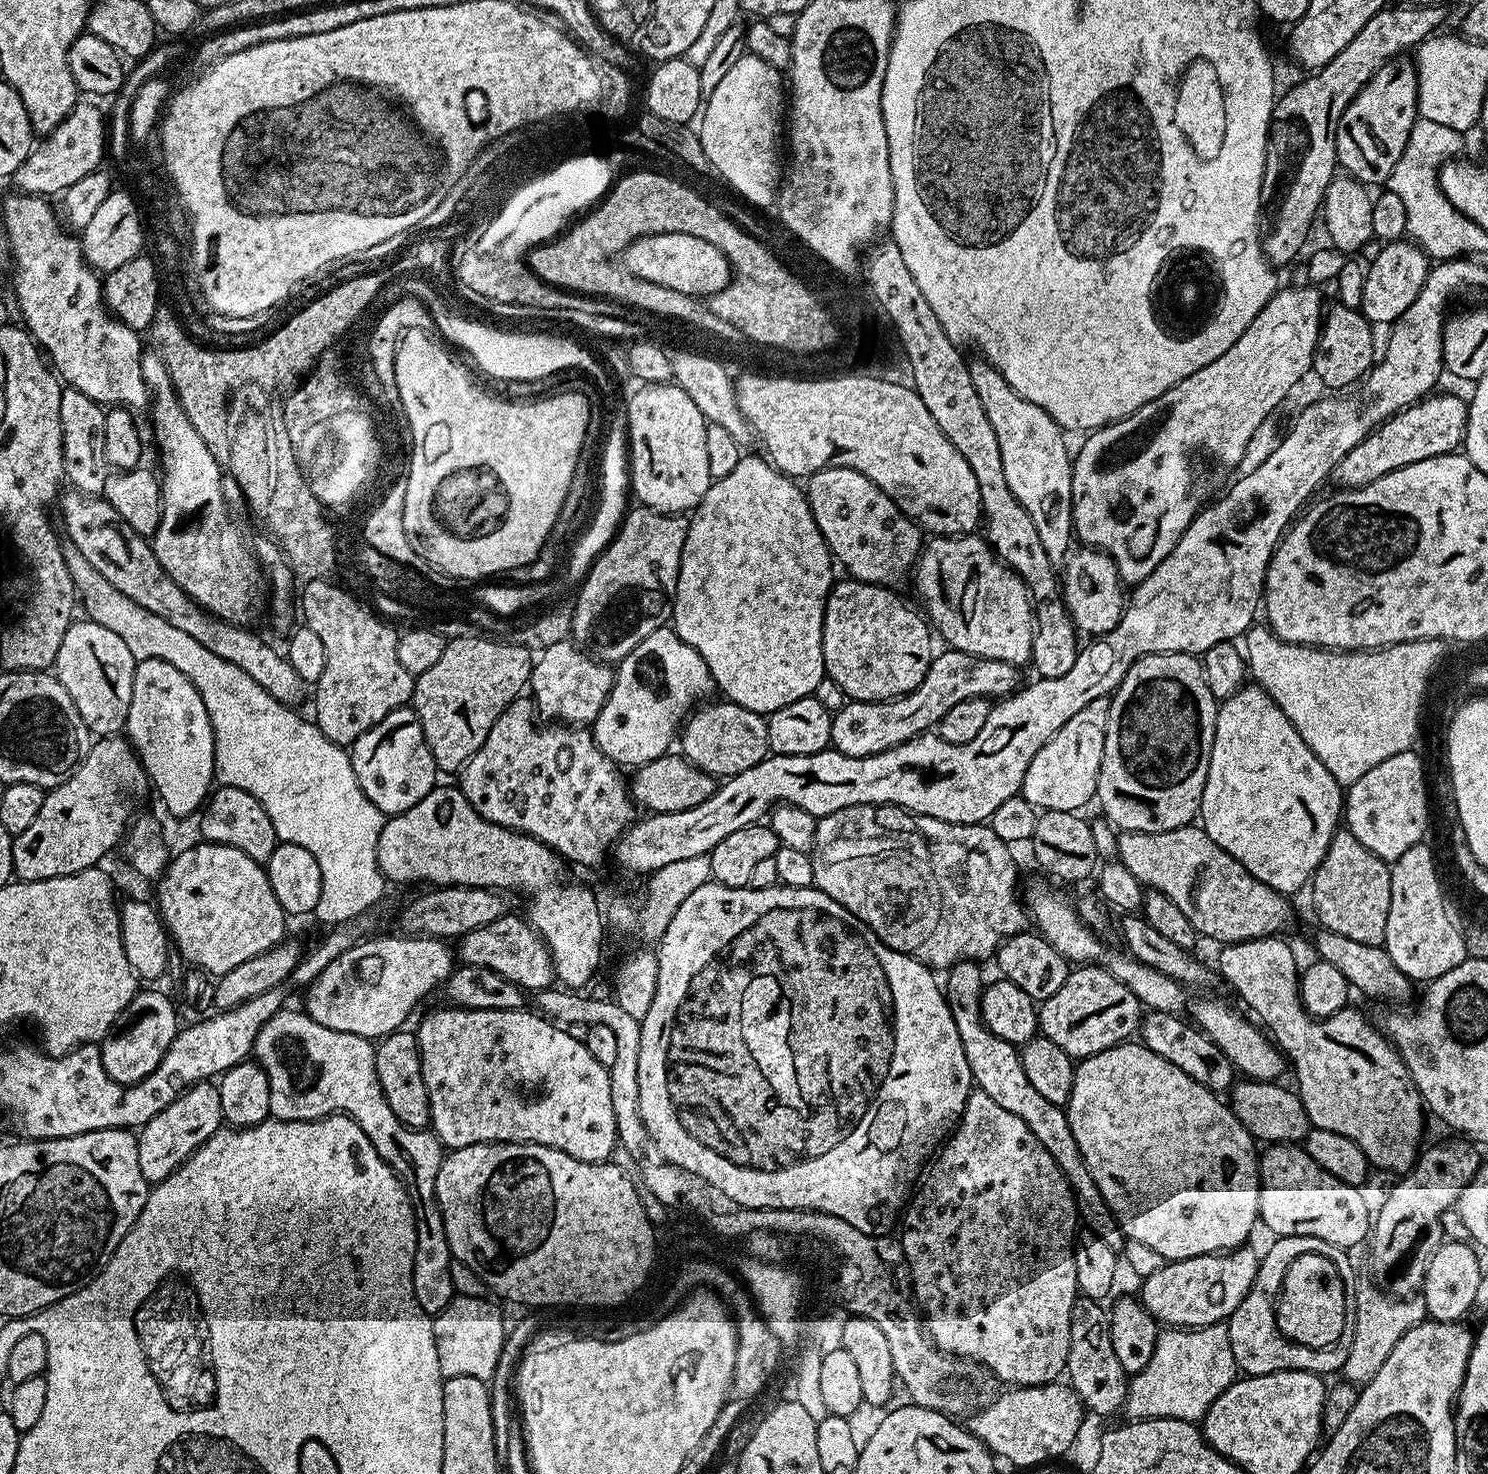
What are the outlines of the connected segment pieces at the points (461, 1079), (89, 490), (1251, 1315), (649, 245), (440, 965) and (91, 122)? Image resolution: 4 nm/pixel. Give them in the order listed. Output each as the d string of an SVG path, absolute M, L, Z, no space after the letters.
M443 1006L432 1012L420 1028L415 1029L416 1045L420 1051L422 1078L426 1082L426 1090L430 1098L431 1131L445 1149L455 1150L471 1144L541 1144L554 1150L562 1150L570 1154L570 1158L578 1158L582 1162L604 1162L611 1157L618 1145L616 1123L614 1122L614 1105L610 1102L610 1074L584 1044L579 1035L569 1029L553 1024L551 1020L535 1011L521 1010L470 1010L455 1006Z
M65 387L61 391L62 398L62 454L64 455L64 475L67 483L75 491L84 492L87 496L101 495L106 486L106 478L110 475L110 469L106 462L106 411L105 405L94 402L94 398L86 398L82 390Z
M1282 1236L1273 1241L1268 1248L1268 1253L1260 1256L1260 1269L1254 1278L1254 1286L1250 1286L1250 1294L1242 1298L1238 1310L1234 1310L1234 1314L1226 1321L1230 1347L1233 1350L1237 1369L1244 1376L1261 1376L1286 1370L1302 1370L1317 1374L1339 1373L1343 1364L1347 1362L1347 1355L1350 1354L1351 1342L1348 1336L1341 1338L1334 1346L1314 1350L1286 1339L1278 1330L1276 1321L1276 1300L1280 1297L1280 1287L1286 1278L1286 1270L1290 1262L1294 1262L1294 1258L1302 1254L1331 1252L1333 1251L1332 1244L1322 1242L1322 1238L1310 1238L1309 1236L1299 1238Z
M654 232L651 236L639 236L633 240L622 253L623 267L634 276L658 286L666 286L670 290L678 290L678 294L690 294L697 298L707 298L718 294L732 280L732 267L722 254L719 244L706 242L706 238L694 238L694 234L681 232Z
M373 935L346 950L346 954L328 960L326 970L306 989L308 1016L330 1030L358 1034L371 1041L401 1031L408 1015L448 979L454 967L454 952L435 936L395 935Z
M87 100L79 101L70 114L59 123L54 131L47 133L42 144L37 143L31 155L15 171L12 183L17 191L25 195L59 195L72 184L84 178L86 174L97 171L106 154L108 144L108 124L100 106L94 106Z

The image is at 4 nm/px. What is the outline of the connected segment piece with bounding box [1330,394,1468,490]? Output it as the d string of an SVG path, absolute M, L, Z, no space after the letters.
M1429 394L1424 399L1411 404L1410 407L1397 412L1392 419L1384 421L1380 427L1372 431L1365 440L1358 442L1358 446L1354 446L1354 450L1350 450L1350 454L1346 454L1346 458L1342 458L1342 462L1338 462L1338 466L1334 466L1330 477L1331 483L1336 483L1335 487L1340 490L1361 488L1394 470L1402 470L1414 462L1422 462L1426 458L1453 455L1464 442L1464 431L1468 425L1468 404L1465 397L1463 400L1460 396L1436 395Z

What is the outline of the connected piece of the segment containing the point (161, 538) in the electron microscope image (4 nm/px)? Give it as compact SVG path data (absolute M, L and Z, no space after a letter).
M148 350L141 355L142 362L142 378L146 382L148 391L150 393L150 413L152 412L152 428L156 431L156 444L160 447L160 464L164 467L164 476L162 472L162 499L164 501L164 513L160 519L158 530L150 538L150 543L154 554L158 558L158 562L166 570L166 574L170 574L170 578L174 578L174 582L178 582L178 586L182 586L182 590L188 597L193 600L195 604L200 604L212 613L214 616L220 616L224 620L231 620L233 622L252 622L248 620L256 620L260 616L260 611L266 608L266 576L262 571L262 565L256 559L253 549L248 548L240 541L240 532L236 529L236 524L232 521L232 516L228 513L228 504L224 501L224 484L220 481L222 477L222 469L218 461L214 458L214 454L210 454L210 450L206 446L206 442L202 442L201 434L198 434L194 426L191 425L190 418L187 417L186 410L183 409L182 402L178 398L178 394L172 385L170 378L170 370L166 370L166 362L160 357L159 352L155 350Z

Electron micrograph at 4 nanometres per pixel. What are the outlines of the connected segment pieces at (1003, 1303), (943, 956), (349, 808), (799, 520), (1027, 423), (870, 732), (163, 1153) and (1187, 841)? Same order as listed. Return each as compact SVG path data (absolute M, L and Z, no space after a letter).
M973 1090L968 1095L959 1124L939 1149L931 1168L923 1177L919 1187L915 1189L910 1203L903 1209L904 1237L899 1237L898 1240L904 1250L904 1261L908 1263L910 1287L915 1303L922 1309L922 1319L929 1341L941 1352L962 1356L966 1360L973 1360L975 1364L982 1365L983 1368L989 1368L997 1380L1008 1386L1031 1386L1059 1381L1068 1367L1070 1318L1074 1310L1074 1302L1078 1298L1074 1274L1074 1242L1078 1231L1078 1213L1076 1196L1062 1170L1058 1170L1058 1162L1050 1158L1046 1146L1042 1146L1042 1142L1038 1142L1038 1138L1030 1134L1030 1126L1026 1126L1026 1122L1022 1122L1018 1114L1010 1114L1010 1110L998 1106L998 1102L990 1098L990 1094Z
M916 815L914 824L908 830L902 830L900 836L898 836L898 828L896 828L896 832L892 832L892 838L890 838L890 828L886 828L880 838L868 836L868 840L862 838L862 840L854 840L854 842L836 842L836 846L830 846L830 848L812 846L810 853L814 870L812 882L820 891L825 892L830 898L834 898L834 902L838 902L846 910L850 910L850 914L858 917L887 948L913 956L927 968L947 970L953 968L960 960L984 962L987 956L988 959L995 957L996 949L1000 947L1003 940L1008 940L1014 934L1025 931L1029 927L1029 909L1026 907L1021 893L1020 896L1016 893L1016 864L1012 861L1012 852L1013 849L1006 842L1002 842L1002 838L998 838L998 834L994 834L994 830L987 823L955 824L954 822L942 822L938 818Z
M65 539L60 549L83 615L98 626L106 626L106 630L114 630L137 662L164 659L182 670L200 691L213 724L215 779L223 787L241 788L254 797L270 814L277 841L297 844L314 854L314 862L322 870L322 894L315 919L331 926L375 909L386 887L378 866L378 834L386 817L362 794L362 786L354 778L351 755L323 736L311 719L303 720L296 713L299 711L266 694L246 670L218 658L198 638L190 638L178 626L170 626L166 618L150 614L150 610L126 598L122 590L114 590L86 562L74 542Z
M741 455L738 466L726 474L726 478L713 480L706 490L702 502L691 513L687 521L688 533L682 546L682 558L677 574L675 599L672 602L671 627L706 662L712 675L712 683L717 689L725 692L731 703L742 706L746 710L754 710L761 714L771 714L782 710L782 706L790 706L790 702L798 702L802 698L813 695L818 686L826 678L824 655L822 654L822 630L824 629L824 611L828 596L832 592L834 577L834 557L828 550L828 544L822 538L818 526L814 522L814 514L808 505L808 498L803 487L800 488L795 479L784 475L779 468L773 466L763 455Z
M983 358L974 359L969 363L968 370L970 372L970 382L974 382L974 390L978 394L978 402L982 402L982 410L986 410L986 418L990 418L990 426L994 428L994 438L998 438L998 454L1002 456L1002 471L1006 474L1006 486L1010 490L1010 494L1014 494L1014 498L1018 498L1018 502L1022 502L1022 510L1026 510L1026 514L1030 514L1030 518L1034 522L1034 527L1038 529L1038 539L1042 541L1043 548L1046 549L1046 558L1050 558L1052 567L1060 570L1063 569L1065 561L1070 555L1071 544L1074 544L1074 529L1072 527L1072 462L1073 457L1068 456L1068 444L1064 441L1065 433L1060 425L1055 424L1050 418L1050 414L1046 414L1046 410L1042 410L1042 406L1034 406L1034 402L1030 402L1026 398L1022 398L1014 389L1006 382L1006 378L1002 378L1002 374L997 368L992 367L987 360Z
M944 650L944 653L933 655L932 664L926 670L926 678L912 692L898 696L894 700L848 700L832 717L830 726L831 747L847 756L873 756L882 750L890 750L902 742L910 742L910 738L923 736L939 725L940 719L958 702L966 702L970 698L1003 698L1010 696L1021 687L1021 669L1014 664L998 662L990 658L978 658L965 652Z
M215 1083L195 1084L186 1089L162 1114L154 1114L150 1122L139 1129L138 1167L142 1170L142 1178L146 1178L149 1186L161 1184L174 1170L186 1163L189 1158L224 1124L222 1114L222 1098L218 1098L218 1087Z
M1195 823L1184 825L1182 828L1174 830L1166 830L1165 832L1126 832L1119 833L1117 842L1119 850L1119 863L1126 866L1126 870L1130 870L1130 874L1134 874L1134 878L1138 878L1138 882L1143 884L1145 889L1161 892L1166 894L1166 898L1170 898L1170 902L1174 902L1174 906L1178 906L1178 910L1182 910L1182 914L1186 914L1186 918L1190 918L1190 926L1194 926L1194 930L1204 939L1217 940L1217 945L1237 944L1238 942L1246 942L1247 940L1257 940L1258 938L1266 938L1267 936L1280 936L1292 924L1292 904L1285 893L1274 890L1270 886L1266 886L1262 882L1258 882L1258 878L1254 878L1250 874L1250 870L1246 870L1246 866L1242 862L1238 862L1230 854L1226 854L1226 850L1222 850L1222 846L1218 846L1218 842L1214 842L1214 838L1210 838L1210 834L1206 834L1203 827L1197 826Z

